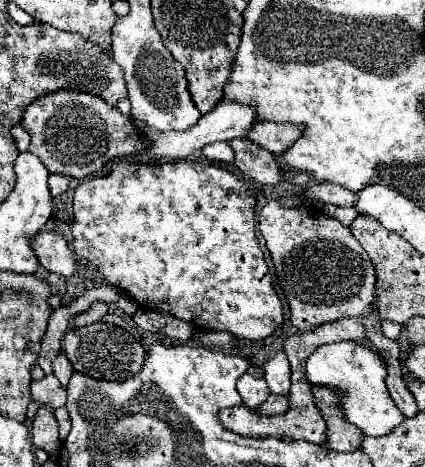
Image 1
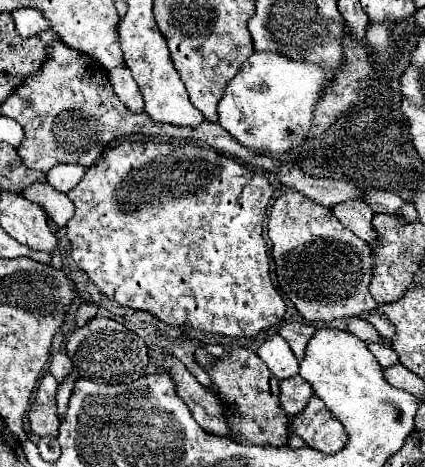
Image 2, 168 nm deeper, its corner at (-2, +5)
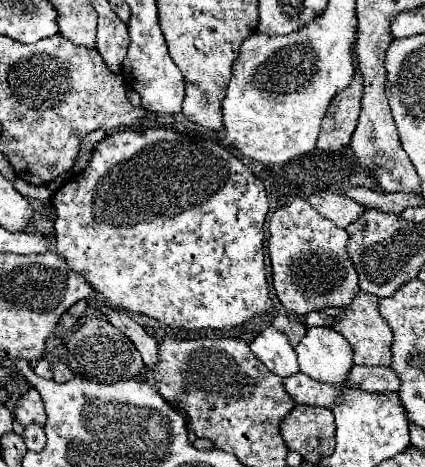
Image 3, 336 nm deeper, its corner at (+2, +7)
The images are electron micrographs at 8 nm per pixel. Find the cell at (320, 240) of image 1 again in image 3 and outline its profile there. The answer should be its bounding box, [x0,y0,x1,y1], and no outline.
[268,198,360,316]

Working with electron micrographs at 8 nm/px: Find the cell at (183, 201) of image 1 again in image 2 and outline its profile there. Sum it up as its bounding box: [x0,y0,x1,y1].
[66,140,286,336]

